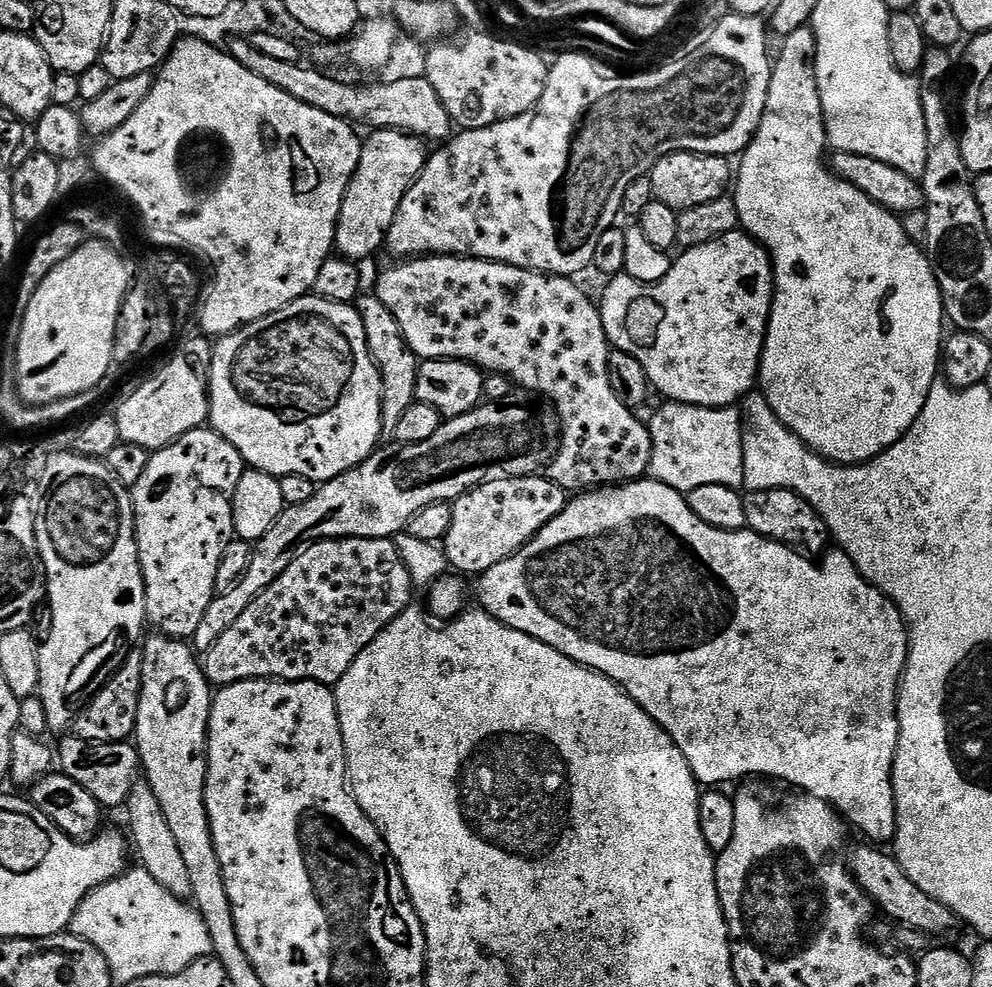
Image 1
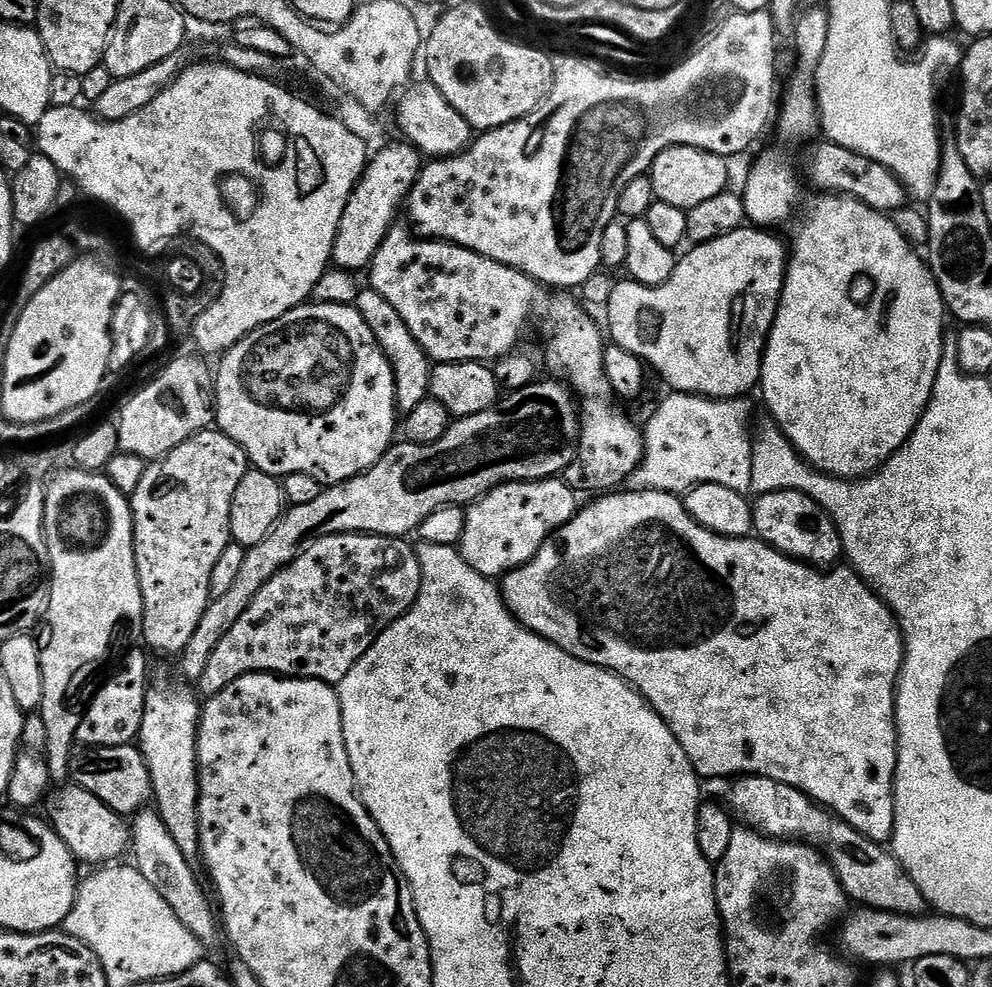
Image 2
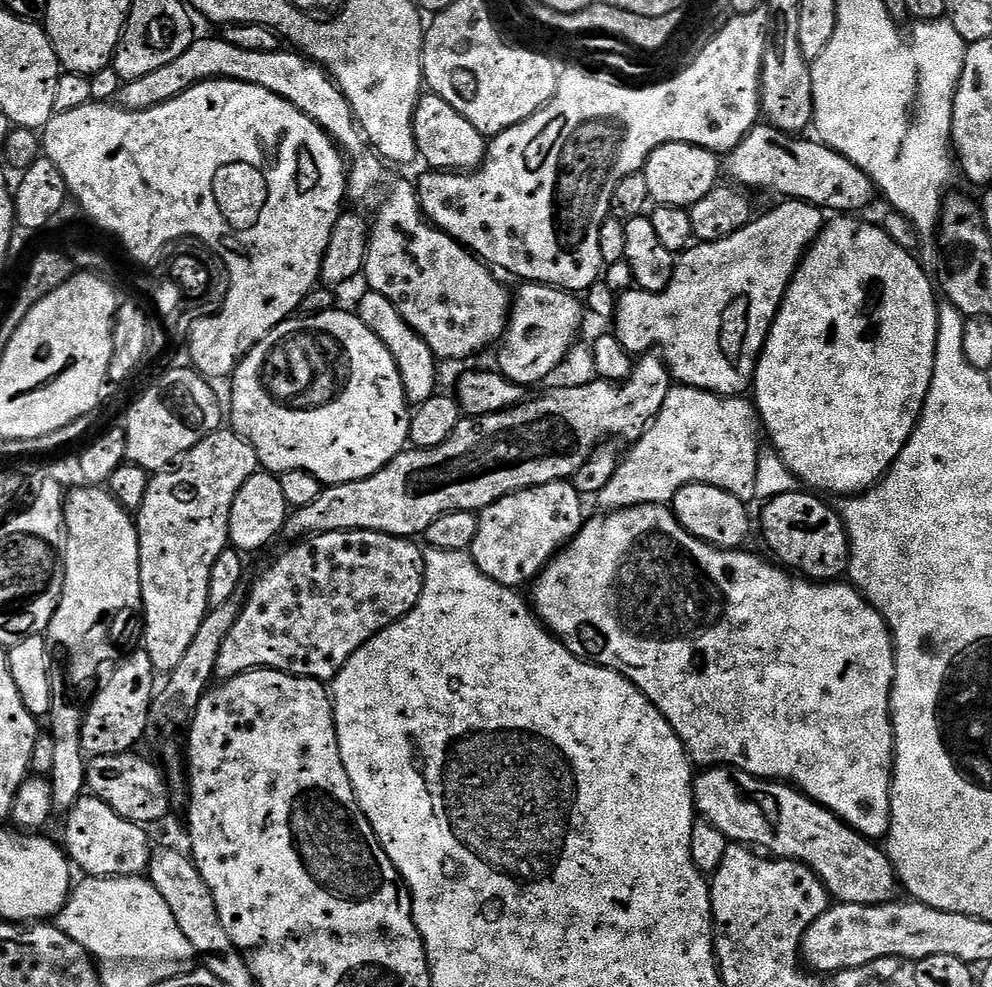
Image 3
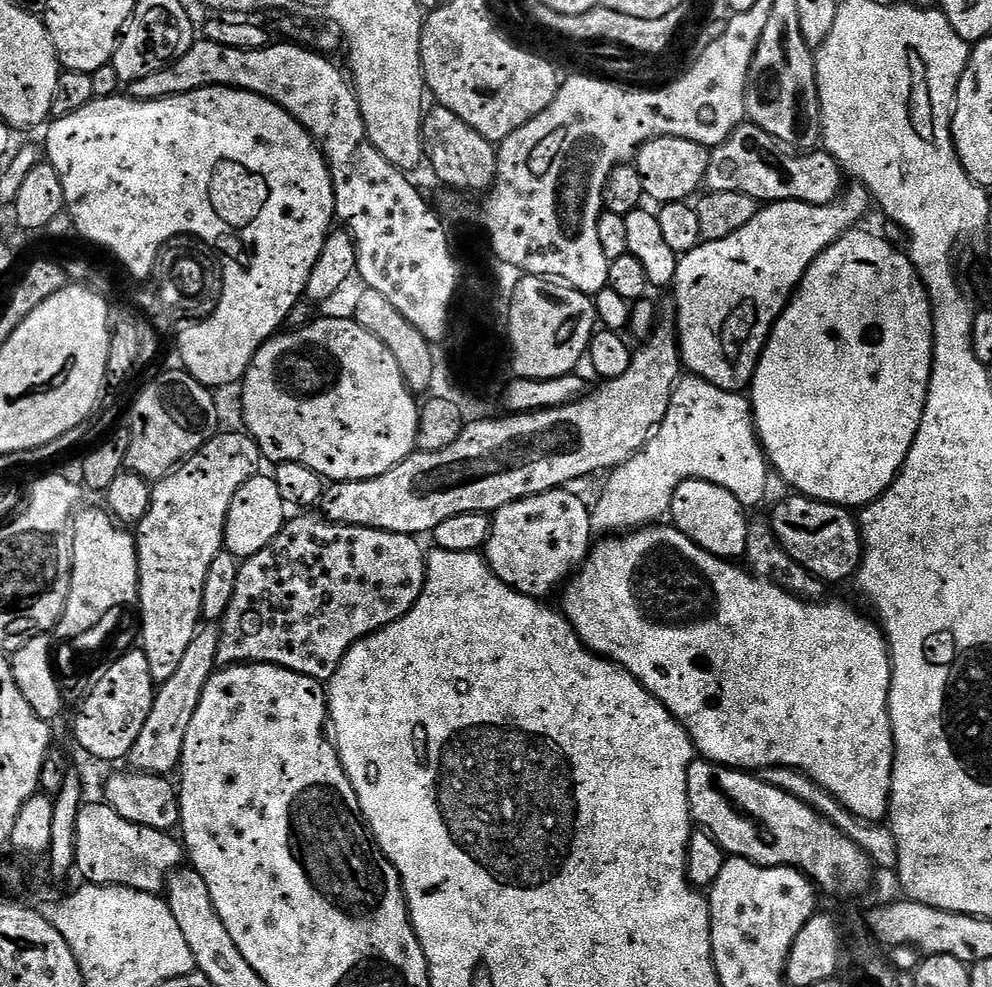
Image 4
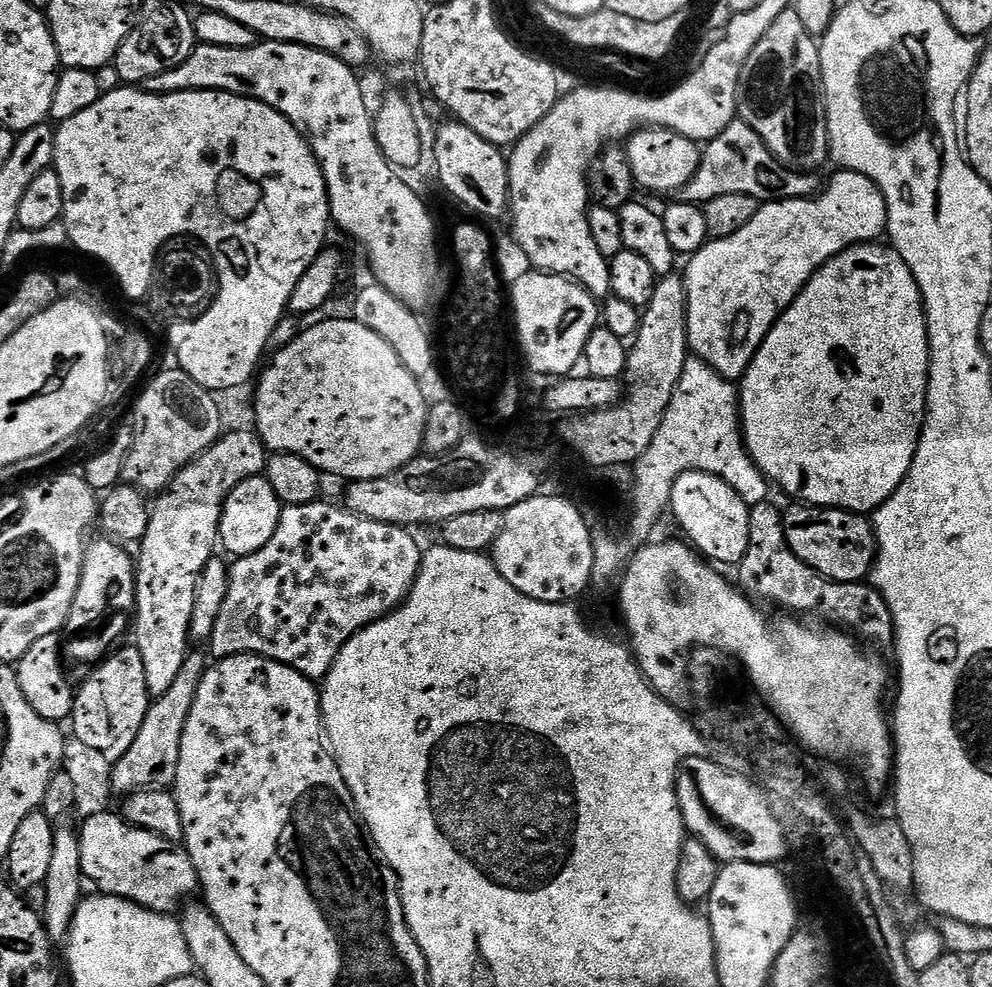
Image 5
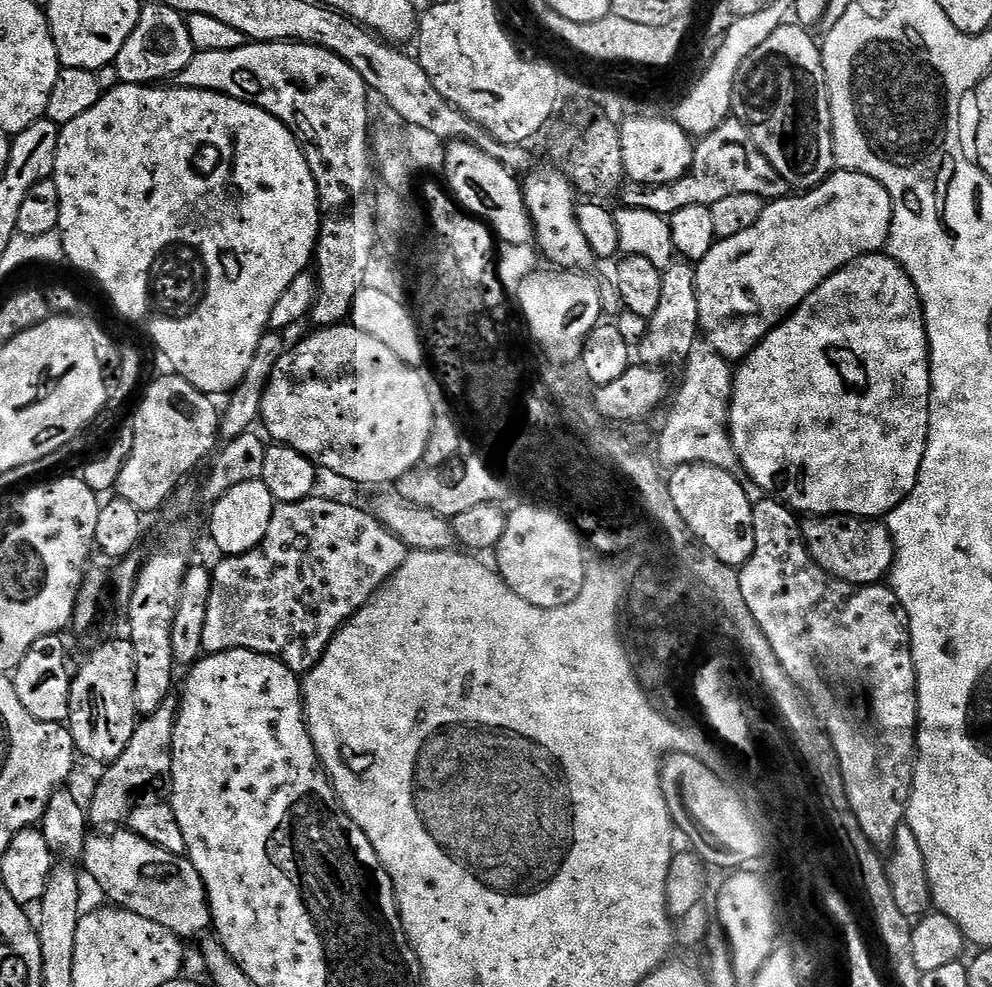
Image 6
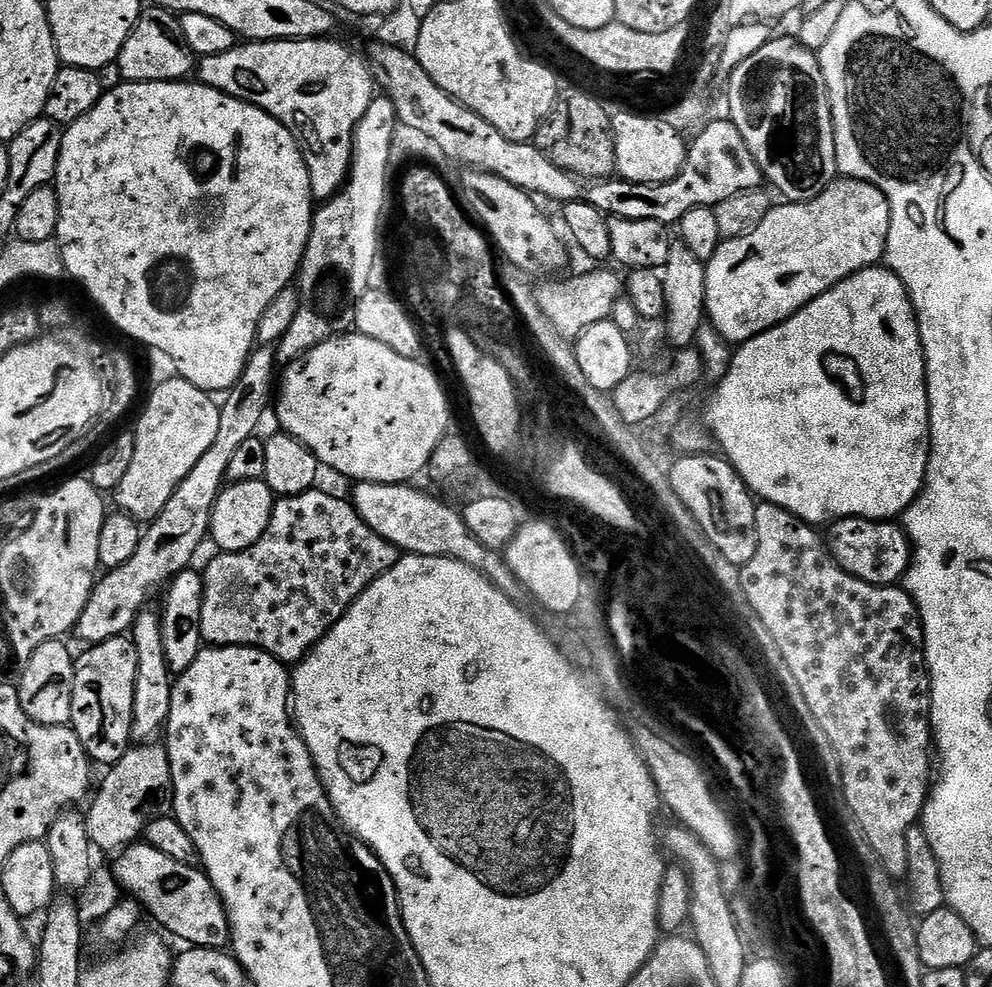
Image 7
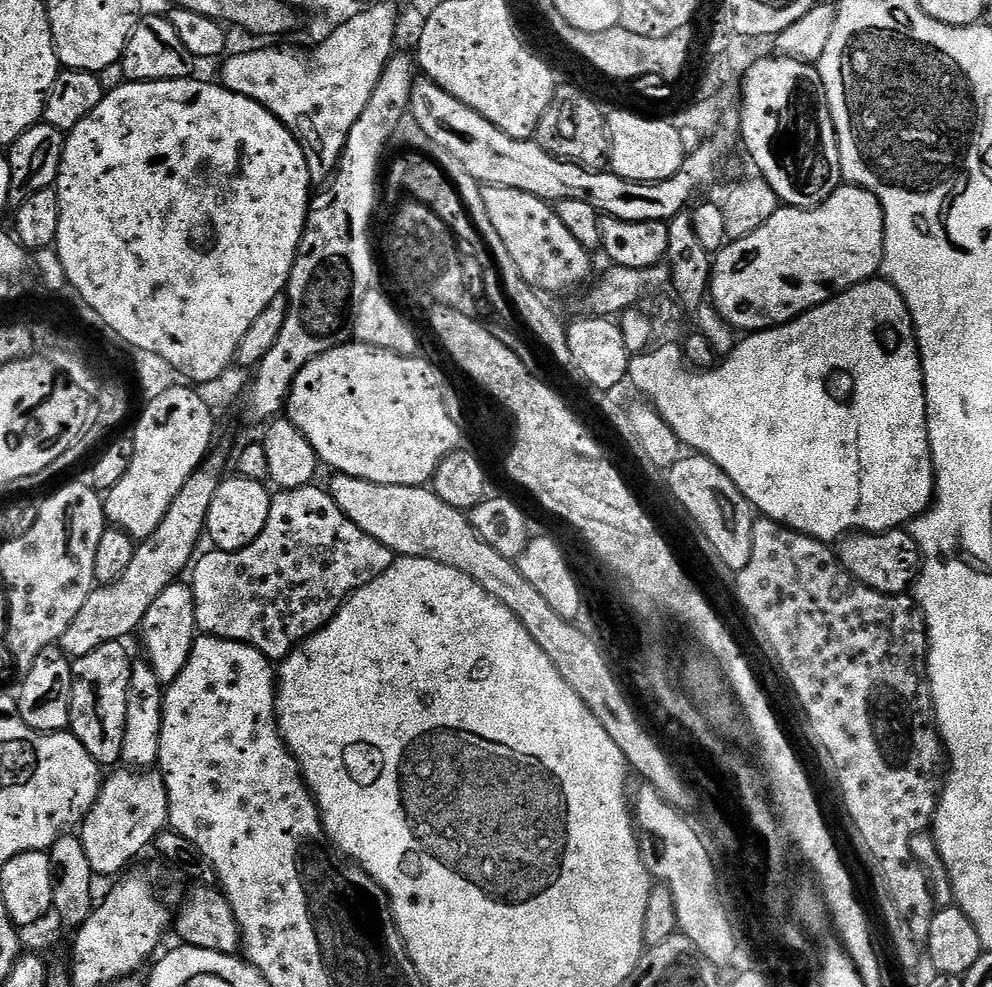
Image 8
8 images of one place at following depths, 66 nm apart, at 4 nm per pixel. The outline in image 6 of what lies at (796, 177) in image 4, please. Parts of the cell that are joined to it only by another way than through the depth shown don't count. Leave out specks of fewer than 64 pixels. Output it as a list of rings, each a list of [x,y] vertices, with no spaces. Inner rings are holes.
[[[729,118],[721,122],[710,134],[699,137],[692,150],[690,170],[673,184],[634,184],[625,183],[618,193],[623,207],[634,210],[650,210],[659,216],[673,216],[678,210],[691,204],[711,206],[730,194],[758,194],[765,202],[781,200],[789,195],[787,182],[766,162],[762,150],[754,146],[750,134],[742,121]]]

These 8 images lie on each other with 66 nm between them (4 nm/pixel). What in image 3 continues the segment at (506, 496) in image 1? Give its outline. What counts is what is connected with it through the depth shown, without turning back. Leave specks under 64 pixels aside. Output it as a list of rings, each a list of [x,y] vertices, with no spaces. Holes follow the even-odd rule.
[[[555,480],[542,486],[523,488],[506,498],[498,498],[478,514],[478,534],[470,549],[473,562],[486,574],[507,588],[517,590],[531,585],[553,556],[580,532],[586,519],[582,494],[575,483]]]

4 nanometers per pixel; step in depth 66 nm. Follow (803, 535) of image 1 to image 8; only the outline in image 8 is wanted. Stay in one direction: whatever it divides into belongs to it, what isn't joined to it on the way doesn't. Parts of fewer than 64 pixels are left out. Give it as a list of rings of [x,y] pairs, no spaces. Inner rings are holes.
[[[908,530],[851,533],[839,541],[838,559],[858,582],[891,596],[907,593],[915,585],[922,563],[918,542]]]

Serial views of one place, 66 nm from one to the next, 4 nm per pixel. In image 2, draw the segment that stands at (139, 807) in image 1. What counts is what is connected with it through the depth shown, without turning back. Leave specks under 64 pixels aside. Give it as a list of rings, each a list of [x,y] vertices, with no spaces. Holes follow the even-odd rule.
[[[141,810],[130,820],[130,852],[136,855],[134,866],[166,898],[170,910],[178,914],[182,924],[192,934],[200,939],[201,944],[211,946],[216,940],[216,935],[222,932],[218,923],[218,912],[214,907],[214,900],[204,893],[200,880],[196,877],[196,868],[190,862],[186,862],[186,854],[178,850],[174,838],[170,838],[170,830],[166,830],[166,822],[162,822],[159,812],[155,810]]]

